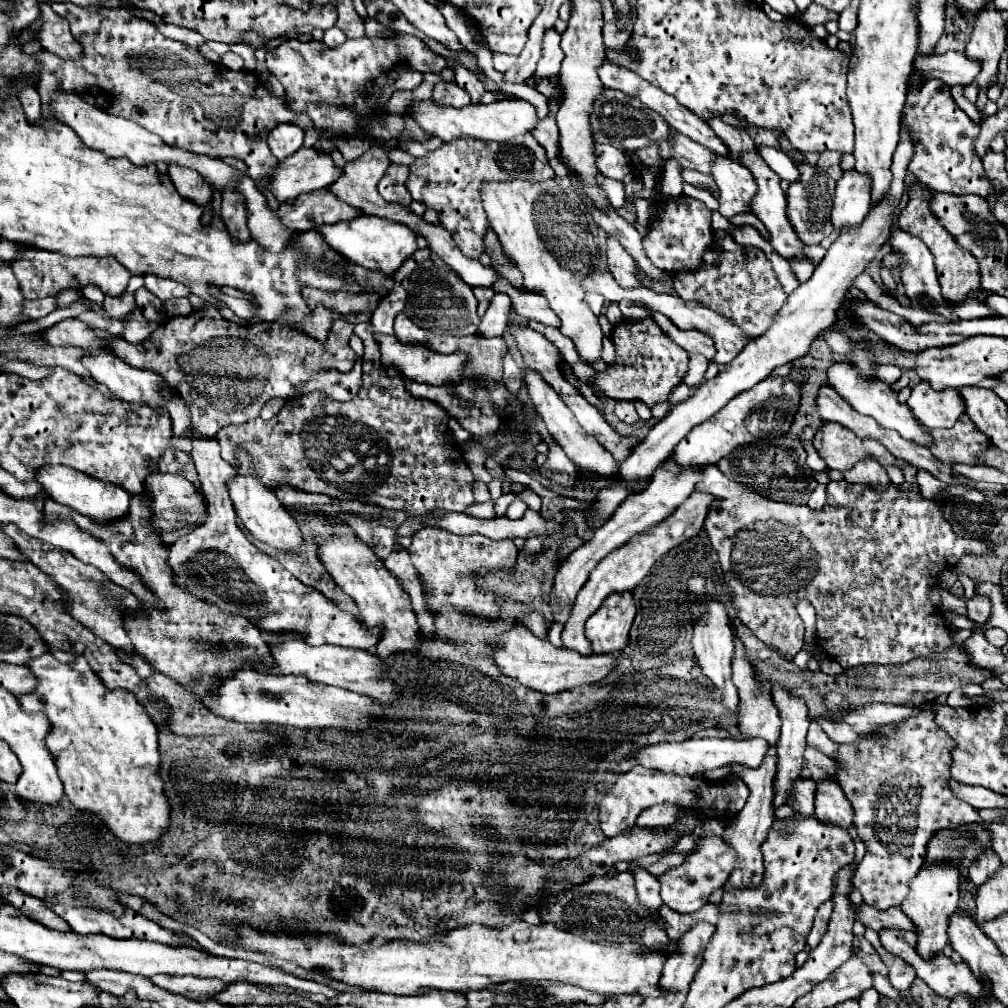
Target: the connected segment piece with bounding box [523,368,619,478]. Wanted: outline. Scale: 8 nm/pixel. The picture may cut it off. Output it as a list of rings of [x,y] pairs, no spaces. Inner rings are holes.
[[[523,368],[523,380],[525,380],[525,386],[527,386],[531,402],[535,404],[535,408],[541,414],[543,422],[547,424],[549,434],[559,442],[559,446],[565,450],[565,454],[579,468],[591,472],[593,476],[609,476],[609,478],[617,476],[619,468],[617,468],[617,462],[613,460],[613,456],[591,434],[587,434],[587,432],[583,432],[583,428],[579,428],[579,422],[575,420],[575,416],[571,416],[571,410],[563,404],[561,396],[551,390],[551,386],[543,380],[543,376],[539,376],[539,372],[531,372],[529,368]]]

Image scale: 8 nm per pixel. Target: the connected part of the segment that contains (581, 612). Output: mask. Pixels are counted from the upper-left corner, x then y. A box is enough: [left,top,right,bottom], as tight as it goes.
[563,492,713,656]

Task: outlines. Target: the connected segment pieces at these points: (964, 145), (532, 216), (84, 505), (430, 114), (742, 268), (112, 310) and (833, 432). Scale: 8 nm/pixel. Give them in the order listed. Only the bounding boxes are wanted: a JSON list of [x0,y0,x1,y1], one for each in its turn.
[[903,78,993,198],[481,180,603,364],[35,466,129,522],[413,98,539,142],[673,230,787,338],[101,276,143,318],[813,422,911,472]]

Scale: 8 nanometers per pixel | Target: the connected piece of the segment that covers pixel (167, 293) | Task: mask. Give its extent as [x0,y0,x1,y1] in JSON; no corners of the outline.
[144,274,189,301]

